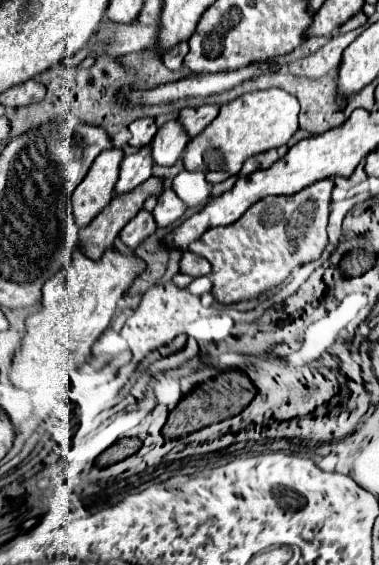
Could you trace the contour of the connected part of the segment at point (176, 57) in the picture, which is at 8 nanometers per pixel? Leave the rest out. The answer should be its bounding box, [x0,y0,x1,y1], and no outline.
[162,41,188,71]

